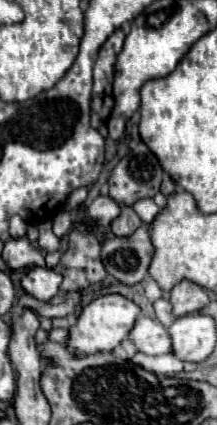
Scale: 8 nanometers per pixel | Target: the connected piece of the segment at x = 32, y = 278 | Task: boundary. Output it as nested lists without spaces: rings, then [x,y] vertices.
[[[31,268],[21,280],[21,286],[37,300],[51,300],[55,294],[59,294],[61,282],[63,276],[51,268]]]

